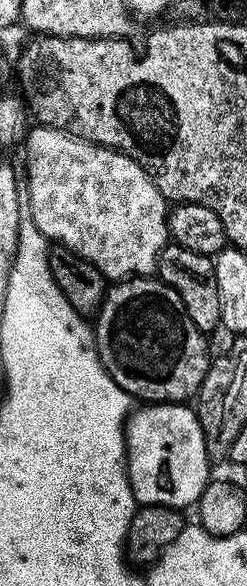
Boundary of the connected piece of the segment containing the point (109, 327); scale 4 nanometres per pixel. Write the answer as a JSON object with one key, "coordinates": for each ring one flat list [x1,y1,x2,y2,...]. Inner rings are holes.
{"coordinates":[[129,278,113,283,94,317,94,335,102,366,137,401,191,401,208,373,210,355,205,333,190,322,182,298,159,278]]}

